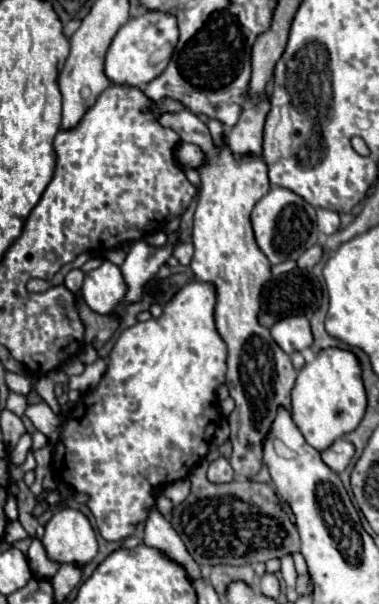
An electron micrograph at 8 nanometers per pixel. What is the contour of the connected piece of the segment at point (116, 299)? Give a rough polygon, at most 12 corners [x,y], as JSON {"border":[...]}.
{"border":[[108,260],[86,274],[82,296],[96,314],[122,304],[128,286]]}

